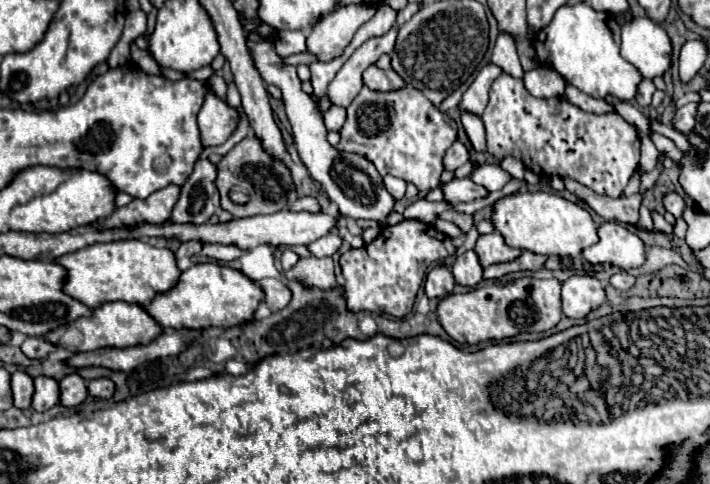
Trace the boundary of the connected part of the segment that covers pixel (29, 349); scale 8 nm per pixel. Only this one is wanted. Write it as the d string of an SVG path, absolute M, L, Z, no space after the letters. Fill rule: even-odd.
M42 336L40 338L26 338L20 348L28 358L38 358L38 360L46 358L50 352L56 350L56 346L52 342L48 342L46 338L42 338Z

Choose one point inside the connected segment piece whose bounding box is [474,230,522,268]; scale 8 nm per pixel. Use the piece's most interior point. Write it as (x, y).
(490, 248)

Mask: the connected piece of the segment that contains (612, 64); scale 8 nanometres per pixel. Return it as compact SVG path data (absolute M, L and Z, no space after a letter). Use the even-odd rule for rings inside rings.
M584 2L558 8L554 20L544 26L536 38L538 62L558 70L568 84L590 94L592 98L606 98L608 94L620 100L632 100L642 80L640 72L620 56L620 26L612 14L596 12Z

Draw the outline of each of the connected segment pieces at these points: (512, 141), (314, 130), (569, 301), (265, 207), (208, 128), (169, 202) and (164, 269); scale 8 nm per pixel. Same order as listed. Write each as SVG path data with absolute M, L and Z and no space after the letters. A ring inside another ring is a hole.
M502 72L494 80L490 88L488 106L480 118L486 126L488 152L496 160L502 160L504 156L514 156L522 160L522 164L538 176L572 178L604 196L612 196L612 198L622 196L622 190L626 188L628 180L632 178L640 162L640 136L636 128L628 124L620 114L616 112L590 114L570 104L566 98L550 98L550 100L534 98L524 88L524 82L520 78L512 78L506 72Z
M264 40L264 42L248 42L248 48L250 48L252 56L254 56L254 64L256 64L260 76L264 78L264 82L274 84L274 86L278 86L282 90L282 100L286 104L286 114L288 114L288 120L292 124L294 142L296 142L300 160L306 164L310 176L324 186L324 192L328 194L328 198L334 204L338 204L338 208L340 208L340 212L344 216L376 220L380 226L386 226L388 214L392 212L396 200L384 188L382 176L376 172L374 164L364 160L362 156L338 152L334 146L328 144L322 112L312 102L312 98L300 90L300 78L296 74L296 68L294 66L286 66L282 62L282 58L276 54L272 42L268 42L268 40Z
M570 276L562 282L562 310L568 318L584 318L604 298L604 286L592 276Z
M246 136L242 142L238 142L218 164L216 164L216 188L220 192L220 208L230 212L234 218L248 218L256 214L272 214L278 210L284 210L288 204L288 192L294 188L292 172L282 160L276 160L264 152L258 136ZM232 188L240 188L250 194L250 202L244 206L234 206L228 198L228 192Z
M214 92L206 96L206 102L198 114L202 146L220 146L238 126L238 112L222 102Z
M170 184L144 200L134 198L128 206L116 208L112 216L100 222L100 228L104 228L104 224L108 224L108 228L128 228L128 224L164 224L170 218L178 196L180 186Z
M140 240L92 244L78 252L64 254L58 262L68 270L64 292L80 300L88 308L98 308L100 304L116 300L144 306L148 304L148 300L152 300L152 296L156 296L156 292L168 292L168 288L172 288L172 284L180 280L182 272L172 250L156 248Z

